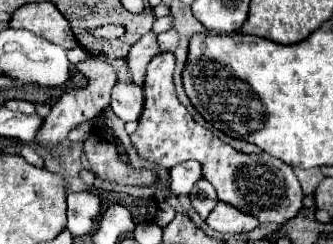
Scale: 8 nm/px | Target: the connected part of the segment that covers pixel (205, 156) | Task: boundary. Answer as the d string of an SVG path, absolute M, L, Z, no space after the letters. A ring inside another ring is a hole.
M159 53L147 67L145 75L145 105L139 117L139 127L131 141L139 155L163 165L175 167L187 159L203 163L203 177L215 187L221 201L239 207L243 213L255 215L259 221L273 221L277 225L293 219L303 207L303 191L293 173L293 167L267 153L239 153L207 127L195 123L187 107L177 99L173 85L175 55Z

